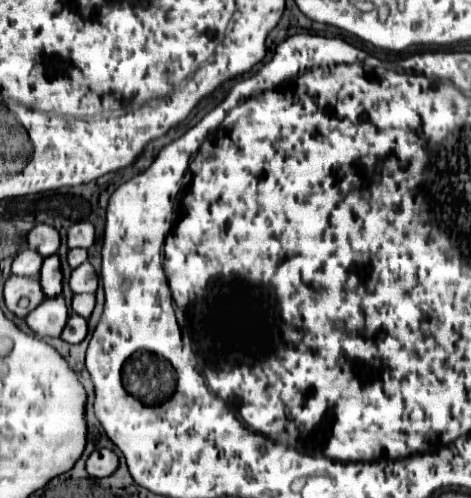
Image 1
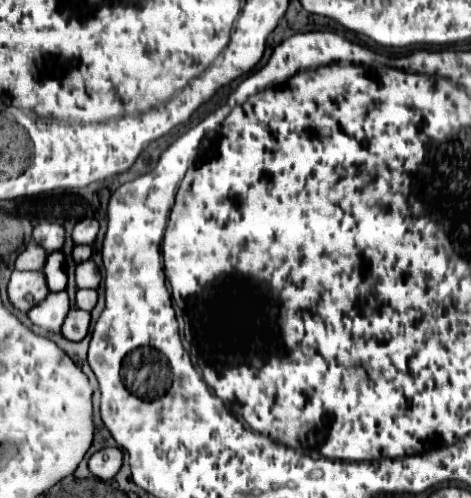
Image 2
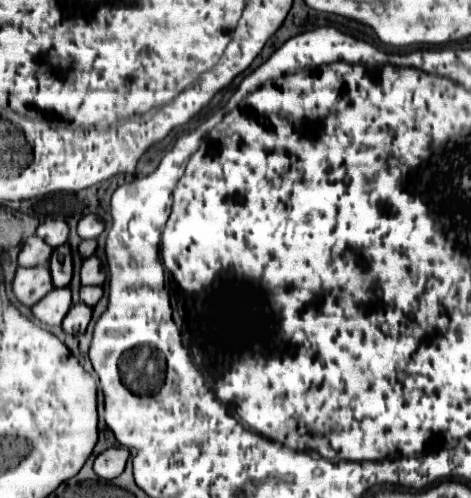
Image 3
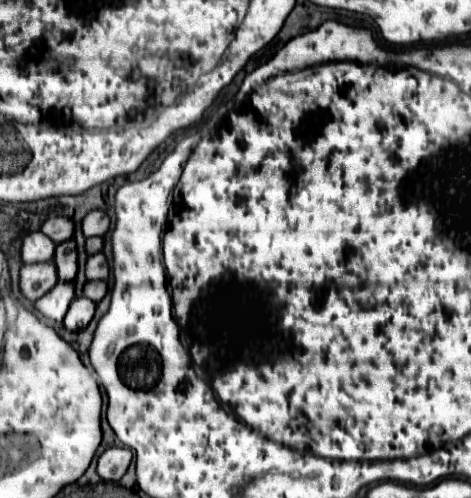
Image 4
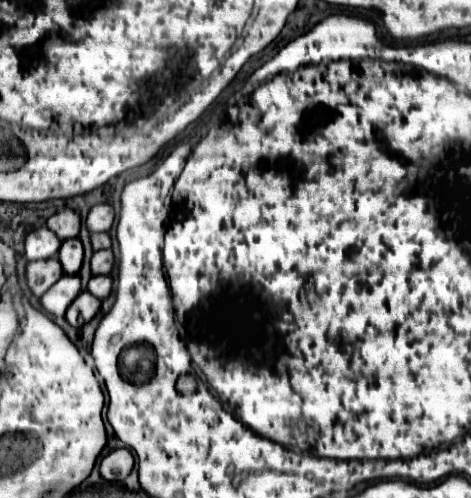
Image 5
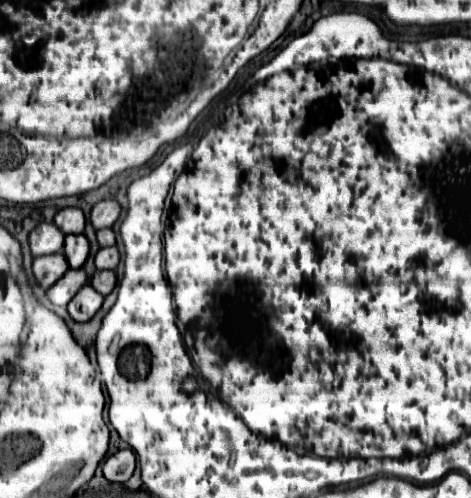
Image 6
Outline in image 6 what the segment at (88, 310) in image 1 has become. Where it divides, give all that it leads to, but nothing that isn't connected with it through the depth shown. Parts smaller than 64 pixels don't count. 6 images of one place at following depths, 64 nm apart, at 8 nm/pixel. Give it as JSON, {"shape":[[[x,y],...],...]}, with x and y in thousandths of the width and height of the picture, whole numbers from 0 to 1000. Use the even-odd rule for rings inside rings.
{"shape":[[[208,542],[195,558],[191,570],[221,594],[229,594],[238,586],[238,578],[246,574],[246,546],[242,542]]]}

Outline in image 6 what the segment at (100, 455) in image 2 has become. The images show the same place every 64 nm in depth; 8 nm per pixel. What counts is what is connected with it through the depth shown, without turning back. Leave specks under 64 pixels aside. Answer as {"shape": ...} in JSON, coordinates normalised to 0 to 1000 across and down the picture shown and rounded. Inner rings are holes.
{"shape":[[[263,900],[225,924],[217,944],[234,968],[272,968],[276,956],[285,952],[285,940],[289,940],[289,916],[276,900]]]}

